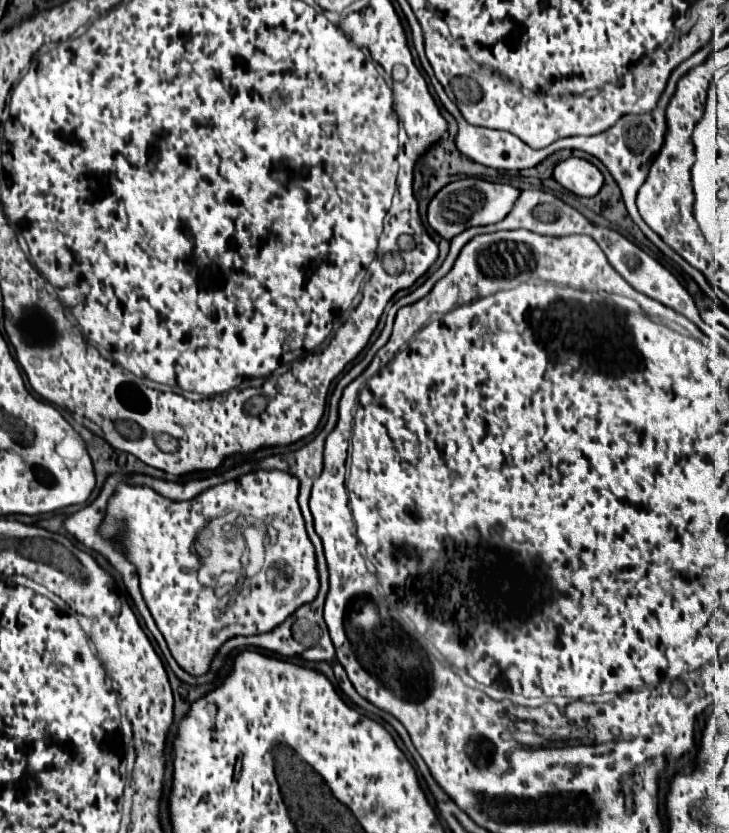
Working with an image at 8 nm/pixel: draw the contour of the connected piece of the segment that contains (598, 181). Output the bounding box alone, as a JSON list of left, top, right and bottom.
[554,158,604,196]

